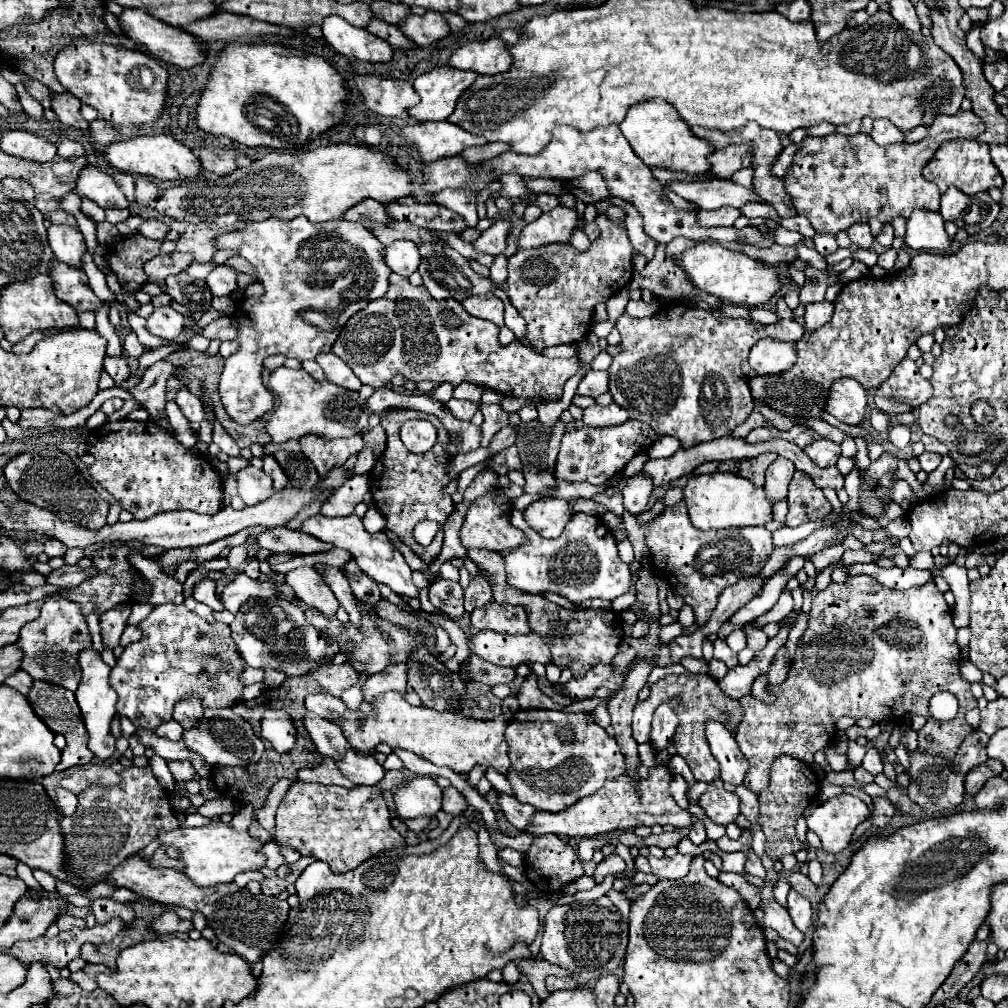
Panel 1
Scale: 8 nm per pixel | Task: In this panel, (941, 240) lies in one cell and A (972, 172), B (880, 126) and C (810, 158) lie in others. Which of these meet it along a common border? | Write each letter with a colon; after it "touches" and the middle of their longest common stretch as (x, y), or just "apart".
A: apart
B: apart
C: touches (922, 209)

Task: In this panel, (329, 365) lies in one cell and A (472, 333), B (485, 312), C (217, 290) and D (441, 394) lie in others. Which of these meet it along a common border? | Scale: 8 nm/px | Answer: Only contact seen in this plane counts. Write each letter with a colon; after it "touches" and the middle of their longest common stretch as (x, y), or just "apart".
A: touches (347, 366)
B: apart
C: apart
D: apart

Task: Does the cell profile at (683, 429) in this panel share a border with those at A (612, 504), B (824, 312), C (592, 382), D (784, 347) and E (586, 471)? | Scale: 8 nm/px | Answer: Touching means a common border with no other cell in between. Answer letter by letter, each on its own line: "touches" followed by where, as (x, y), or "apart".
A: apart
B: touches (804, 327)
C: touches (608, 380)
D: touches (768, 338)
E: touches (646, 424)

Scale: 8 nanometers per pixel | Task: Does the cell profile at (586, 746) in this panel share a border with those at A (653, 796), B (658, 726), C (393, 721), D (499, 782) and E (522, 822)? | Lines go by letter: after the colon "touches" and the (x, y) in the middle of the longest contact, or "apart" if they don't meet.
A: touches (581, 798)
B: apart
C: touches (507, 746)
D: touches (509, 783)
E: touches (524, 802)

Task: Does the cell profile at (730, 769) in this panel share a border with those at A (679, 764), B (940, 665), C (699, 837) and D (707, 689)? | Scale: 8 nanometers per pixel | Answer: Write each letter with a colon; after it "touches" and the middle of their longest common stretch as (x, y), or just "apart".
A: apart
B: touches (743, 755)
C: apart
D: touches (708, 742)

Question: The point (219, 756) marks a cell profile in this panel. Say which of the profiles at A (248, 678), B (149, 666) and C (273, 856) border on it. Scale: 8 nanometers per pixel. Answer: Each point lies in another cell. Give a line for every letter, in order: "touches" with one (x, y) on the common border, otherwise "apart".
A: apart
B: touches (216, 707)
C: apart

